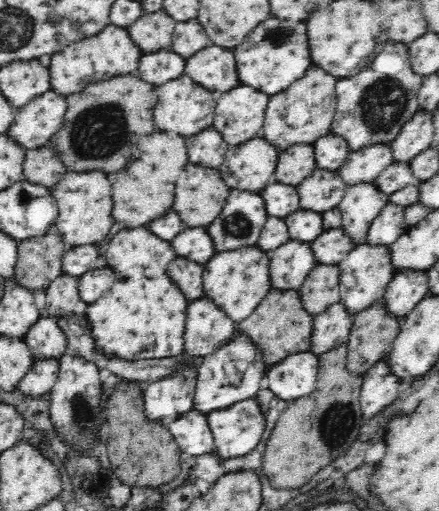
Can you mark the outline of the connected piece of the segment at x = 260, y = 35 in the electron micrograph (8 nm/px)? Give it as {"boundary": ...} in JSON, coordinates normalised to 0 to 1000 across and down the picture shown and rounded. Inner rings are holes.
{"boundary":[[[631,35],[595,43],[572,63],[572,70],[558,74],[554,86],[535,94],[535,117],[540,149],[554,168],[576,168],[604,184],[631,184],[640,176],[654,176],[708,129],[695,47],[636,43]]]}

